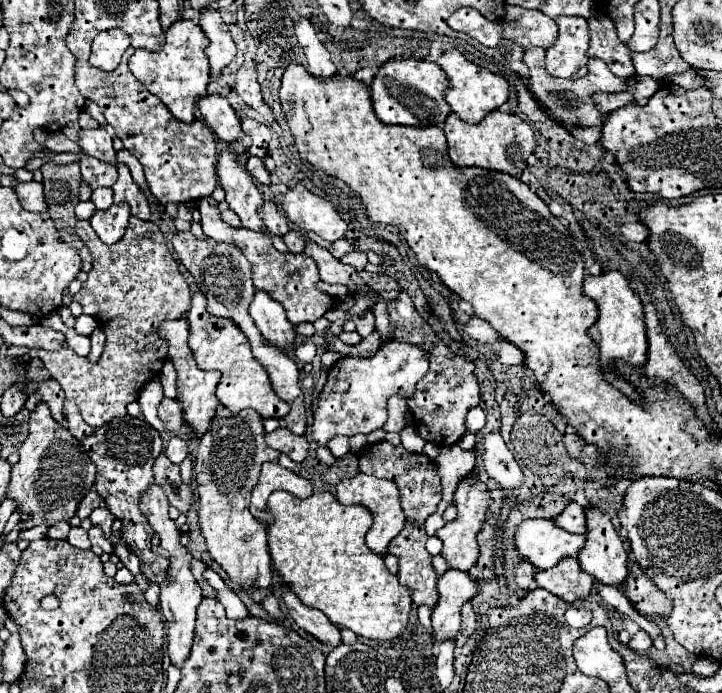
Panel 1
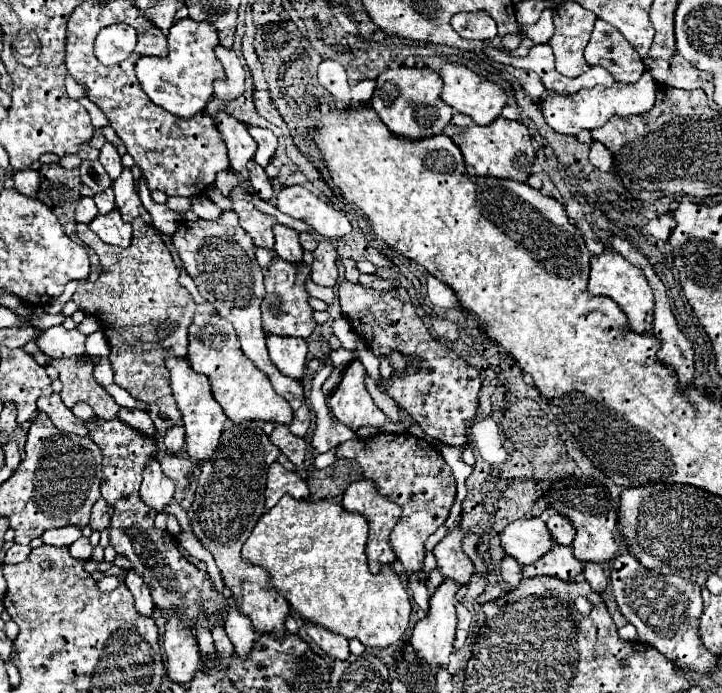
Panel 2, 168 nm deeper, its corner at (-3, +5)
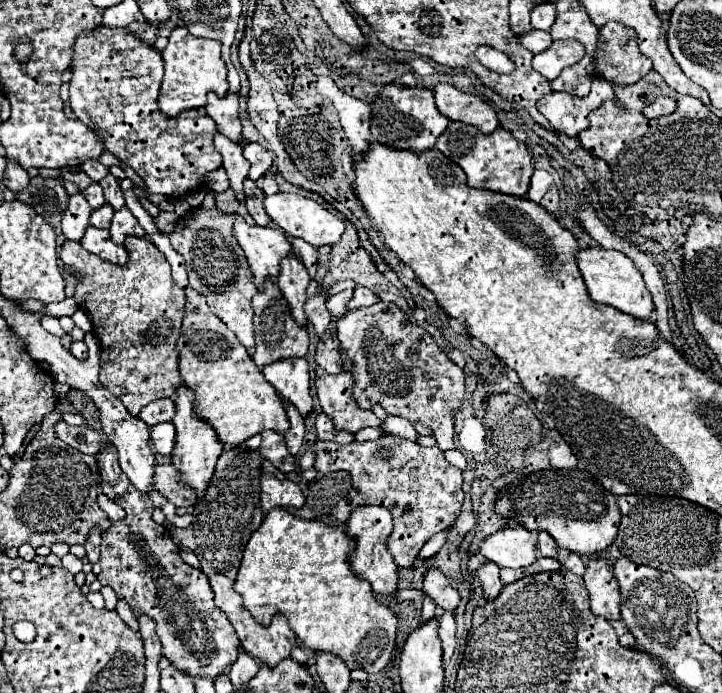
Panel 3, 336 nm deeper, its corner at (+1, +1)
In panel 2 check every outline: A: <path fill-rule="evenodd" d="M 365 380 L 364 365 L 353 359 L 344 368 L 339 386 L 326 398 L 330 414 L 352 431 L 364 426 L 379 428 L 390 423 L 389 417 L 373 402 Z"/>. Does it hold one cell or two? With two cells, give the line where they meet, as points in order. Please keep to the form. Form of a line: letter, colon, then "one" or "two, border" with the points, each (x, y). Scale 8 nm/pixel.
A: one

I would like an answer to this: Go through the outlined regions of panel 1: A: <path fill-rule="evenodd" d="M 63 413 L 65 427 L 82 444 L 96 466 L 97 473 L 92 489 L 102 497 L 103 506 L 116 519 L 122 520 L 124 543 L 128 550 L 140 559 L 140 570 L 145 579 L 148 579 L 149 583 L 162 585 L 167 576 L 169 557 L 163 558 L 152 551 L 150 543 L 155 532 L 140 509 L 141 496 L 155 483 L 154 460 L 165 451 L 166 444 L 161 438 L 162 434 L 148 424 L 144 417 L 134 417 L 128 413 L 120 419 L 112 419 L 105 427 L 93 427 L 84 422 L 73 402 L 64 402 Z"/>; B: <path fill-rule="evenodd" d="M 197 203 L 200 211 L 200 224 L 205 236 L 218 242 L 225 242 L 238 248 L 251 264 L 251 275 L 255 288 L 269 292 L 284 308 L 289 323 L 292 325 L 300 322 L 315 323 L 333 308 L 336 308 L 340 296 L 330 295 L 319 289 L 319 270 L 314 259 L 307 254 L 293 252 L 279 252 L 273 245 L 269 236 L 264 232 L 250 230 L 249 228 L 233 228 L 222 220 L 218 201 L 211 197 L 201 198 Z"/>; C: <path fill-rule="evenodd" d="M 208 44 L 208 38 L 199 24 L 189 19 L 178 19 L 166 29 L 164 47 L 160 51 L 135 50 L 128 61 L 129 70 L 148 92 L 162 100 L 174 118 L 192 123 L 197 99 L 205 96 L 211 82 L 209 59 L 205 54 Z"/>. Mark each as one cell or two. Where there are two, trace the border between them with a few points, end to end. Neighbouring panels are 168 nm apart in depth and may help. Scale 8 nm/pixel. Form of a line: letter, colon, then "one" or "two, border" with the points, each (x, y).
A: one
B: one
C: one

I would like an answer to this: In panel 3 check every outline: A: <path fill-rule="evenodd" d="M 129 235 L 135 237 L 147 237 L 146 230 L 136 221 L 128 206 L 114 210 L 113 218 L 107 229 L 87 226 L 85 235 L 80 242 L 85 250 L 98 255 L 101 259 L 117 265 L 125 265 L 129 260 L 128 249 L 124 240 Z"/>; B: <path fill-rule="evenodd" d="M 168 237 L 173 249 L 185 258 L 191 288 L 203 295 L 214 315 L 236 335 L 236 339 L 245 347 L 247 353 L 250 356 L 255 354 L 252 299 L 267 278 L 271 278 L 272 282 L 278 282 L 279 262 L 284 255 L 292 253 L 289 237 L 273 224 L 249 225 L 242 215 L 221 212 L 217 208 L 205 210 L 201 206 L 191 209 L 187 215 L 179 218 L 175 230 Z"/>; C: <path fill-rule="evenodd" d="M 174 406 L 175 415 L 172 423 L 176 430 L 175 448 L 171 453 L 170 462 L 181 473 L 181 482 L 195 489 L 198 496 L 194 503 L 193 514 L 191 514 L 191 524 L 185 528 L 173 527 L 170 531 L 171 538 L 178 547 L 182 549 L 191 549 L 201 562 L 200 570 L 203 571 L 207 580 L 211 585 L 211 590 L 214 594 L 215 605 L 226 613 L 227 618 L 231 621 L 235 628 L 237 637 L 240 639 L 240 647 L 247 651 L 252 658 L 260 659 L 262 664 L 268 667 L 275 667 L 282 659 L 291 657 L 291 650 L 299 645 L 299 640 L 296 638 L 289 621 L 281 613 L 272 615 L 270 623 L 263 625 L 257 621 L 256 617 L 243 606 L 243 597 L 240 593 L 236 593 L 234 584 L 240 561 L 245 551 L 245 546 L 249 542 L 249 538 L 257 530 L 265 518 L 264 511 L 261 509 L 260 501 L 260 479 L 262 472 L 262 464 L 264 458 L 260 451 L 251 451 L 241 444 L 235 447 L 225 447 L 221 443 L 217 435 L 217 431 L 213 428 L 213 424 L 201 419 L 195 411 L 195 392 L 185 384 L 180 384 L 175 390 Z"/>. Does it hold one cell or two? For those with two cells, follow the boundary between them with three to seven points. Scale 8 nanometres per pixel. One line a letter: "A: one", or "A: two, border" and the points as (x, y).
A: two, border (108, 227), (110, 237), (115, 242), (123, 244)
B: two, border (235, 214), (231, 232), (242, 249), (250, 267), (253, 281), (258, 287)
C: two, border (225, 447), (218, 456), (206, 488), (198, 496)

